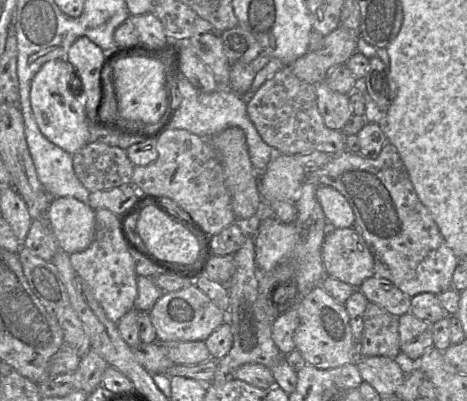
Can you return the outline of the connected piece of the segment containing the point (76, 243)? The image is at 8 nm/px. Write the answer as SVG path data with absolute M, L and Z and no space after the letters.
M73 197L53 198L46 212L59 248L68 254L87 249L95 235L95 210Z

